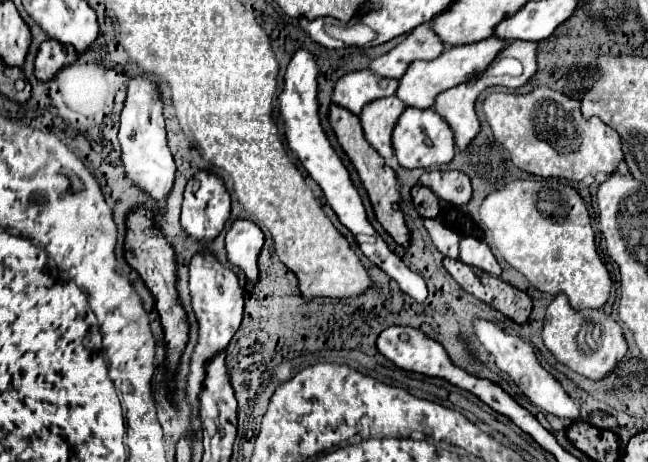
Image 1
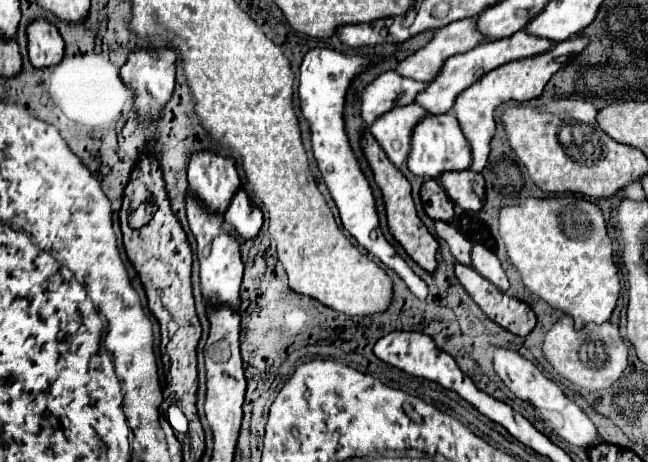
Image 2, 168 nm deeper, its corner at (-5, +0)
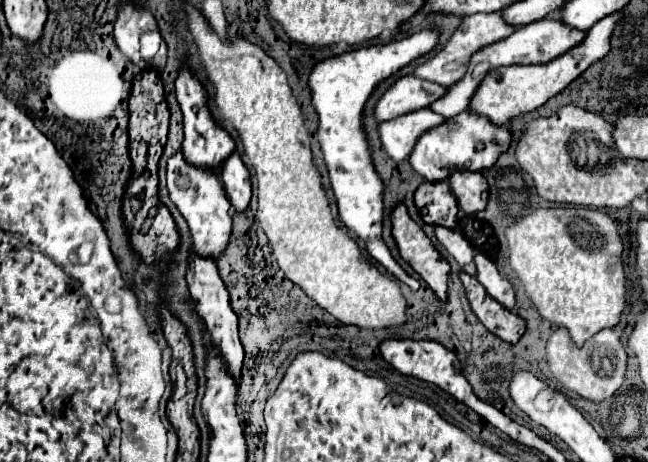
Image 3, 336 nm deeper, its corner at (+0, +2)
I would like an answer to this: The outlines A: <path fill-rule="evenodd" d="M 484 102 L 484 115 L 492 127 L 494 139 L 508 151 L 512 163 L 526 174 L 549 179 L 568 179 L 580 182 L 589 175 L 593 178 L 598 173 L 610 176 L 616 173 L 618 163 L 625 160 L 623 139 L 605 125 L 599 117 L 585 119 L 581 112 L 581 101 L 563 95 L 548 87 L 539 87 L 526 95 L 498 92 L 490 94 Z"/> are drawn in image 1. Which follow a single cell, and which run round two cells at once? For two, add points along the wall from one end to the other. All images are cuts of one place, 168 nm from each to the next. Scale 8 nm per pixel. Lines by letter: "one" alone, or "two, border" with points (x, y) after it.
A: one

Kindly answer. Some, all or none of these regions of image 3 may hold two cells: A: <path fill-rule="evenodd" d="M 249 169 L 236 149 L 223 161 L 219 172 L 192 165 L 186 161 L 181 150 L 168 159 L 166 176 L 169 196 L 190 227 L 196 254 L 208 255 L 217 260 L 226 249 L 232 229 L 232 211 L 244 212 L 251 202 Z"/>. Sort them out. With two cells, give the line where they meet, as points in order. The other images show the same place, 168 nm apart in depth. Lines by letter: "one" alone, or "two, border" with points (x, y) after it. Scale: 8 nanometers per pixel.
A: two, border (219, 172), (219, 177), (232, 210)

